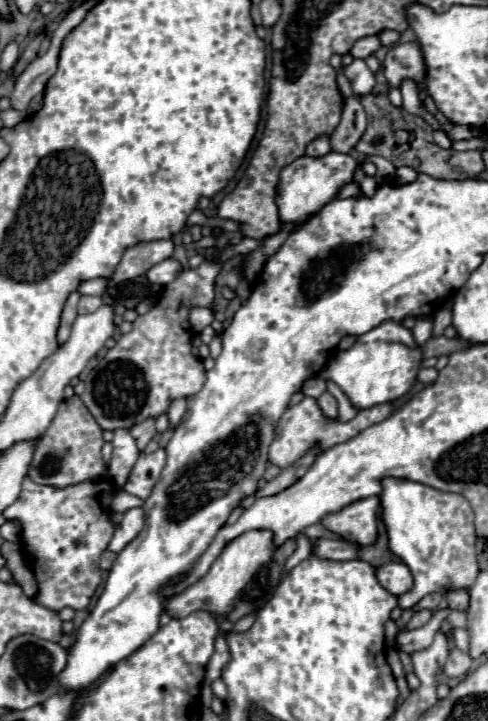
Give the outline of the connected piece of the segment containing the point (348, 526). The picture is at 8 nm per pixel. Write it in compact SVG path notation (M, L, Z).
M370 496L358 502L348 504L340 512L326 514L322 524L334 534L348 538L360 546L370 546L376 540L376 514L378 514L378 496Z

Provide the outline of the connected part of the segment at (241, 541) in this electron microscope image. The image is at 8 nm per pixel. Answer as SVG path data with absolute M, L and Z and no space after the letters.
M248 530L248 532L240 534L238 538L230 540L224 546L224 550L214 560L214 564L210 566L206 576L202 576L196 584L186 586L180 594L176 594L168 602L166 612L172 618L186 618L193 610L210 610L210 612L218 612L218 614L226 616L228 610L232 610L232 602L241 595L244 586L252 581L258 568L264 566L266 562L270 562L274 552L276 552L274 534L270 530Z

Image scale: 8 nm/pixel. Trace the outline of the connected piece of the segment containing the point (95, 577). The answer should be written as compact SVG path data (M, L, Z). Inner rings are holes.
M24 478L20 498L2 514L6 520L18 520L22 526L22 548L34 572L38 592L32 600L60 612L62 608L84 610L94 596L102 572L100 554L108 548L114 534L110 522L110 502L114 484L108 478L84 480L66 488L44 486Z

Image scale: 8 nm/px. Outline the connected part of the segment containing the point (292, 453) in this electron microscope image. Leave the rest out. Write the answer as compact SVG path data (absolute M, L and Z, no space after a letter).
M304 398L300 404L290 406L282 414L282 418L276 426L276 438L274 438L274 442L270 444L270 450L268 450L268 462L278 466L278 468L286 468L286 466L294 464L298 458L302 458L310 448L318 446L320 450L328 450L328 448L332 448L340 442L346 442L346 440L354 438L360 430L386 420L392 412L394 412L394 404L386 402L386 404L376 404L376 406L370 406L370 408L362 408L362 410L358 410L358 414L350 422L340 422L338 418L326 418L322 414L316 398Z

